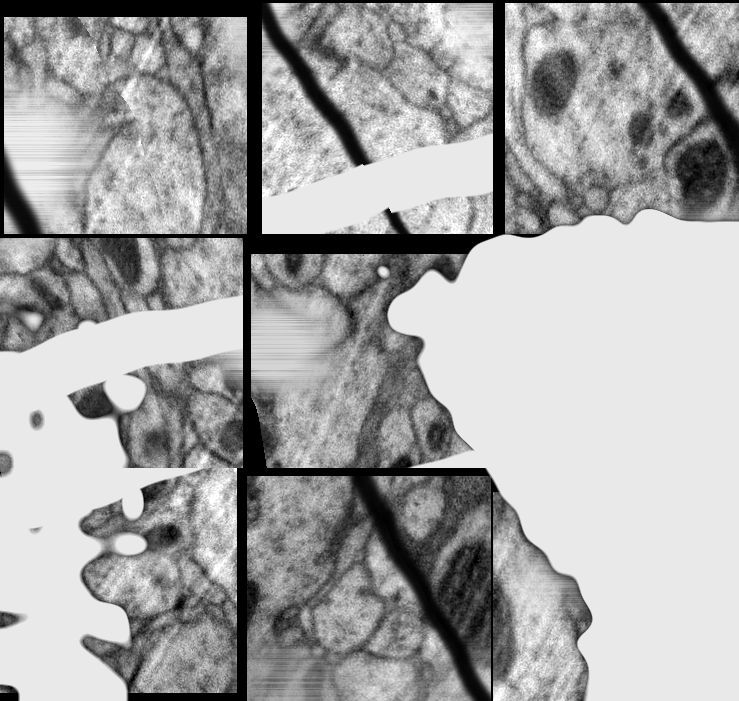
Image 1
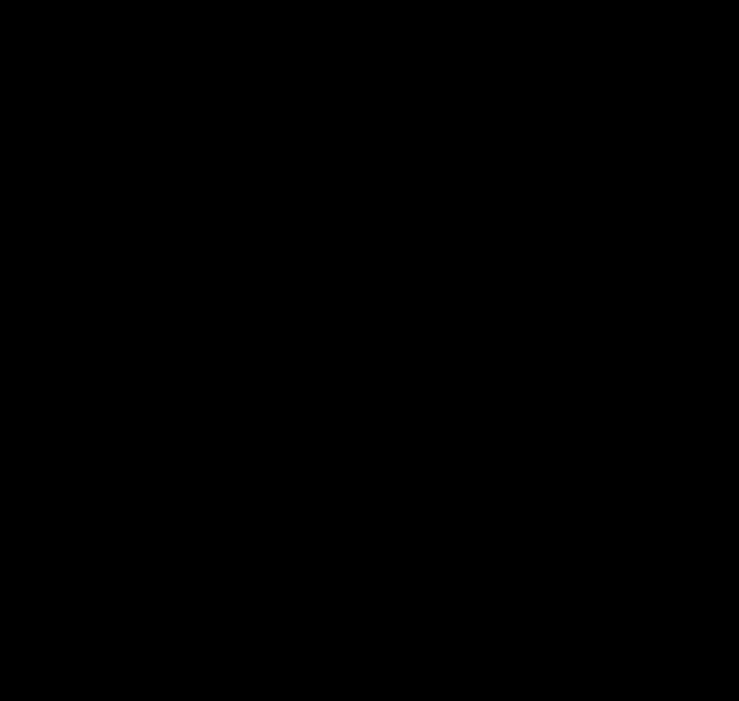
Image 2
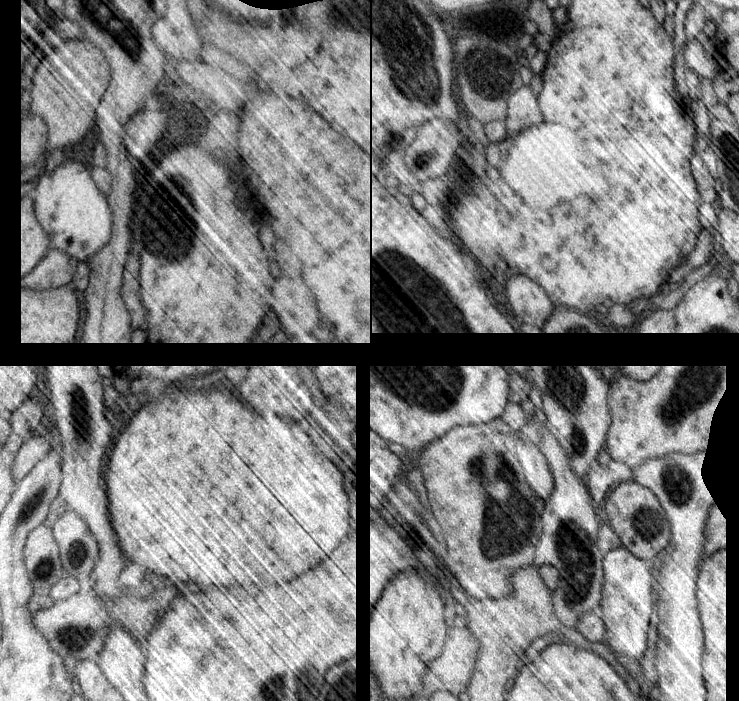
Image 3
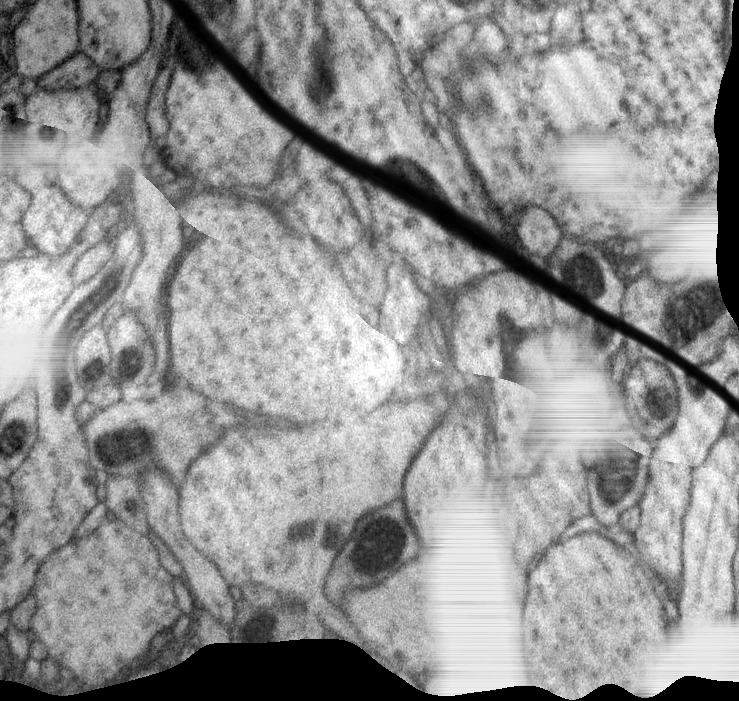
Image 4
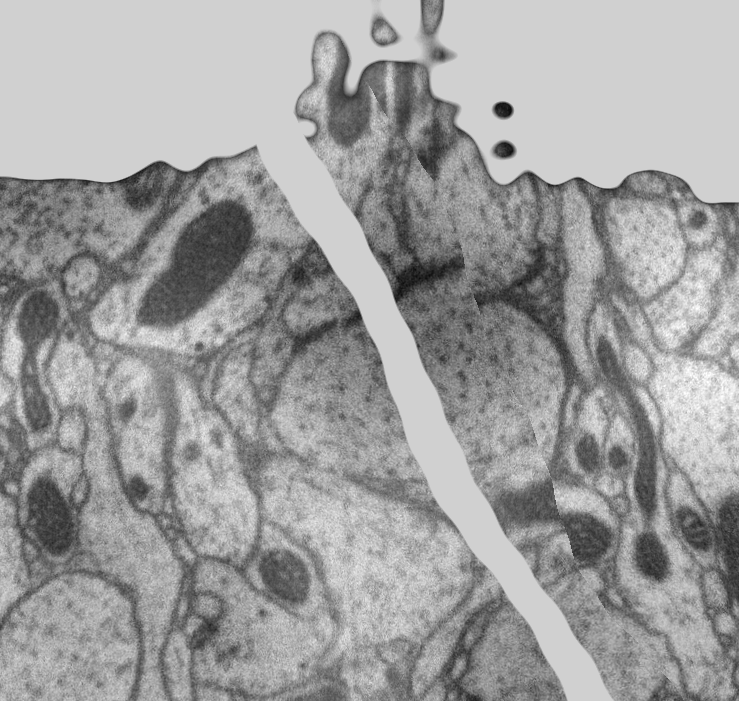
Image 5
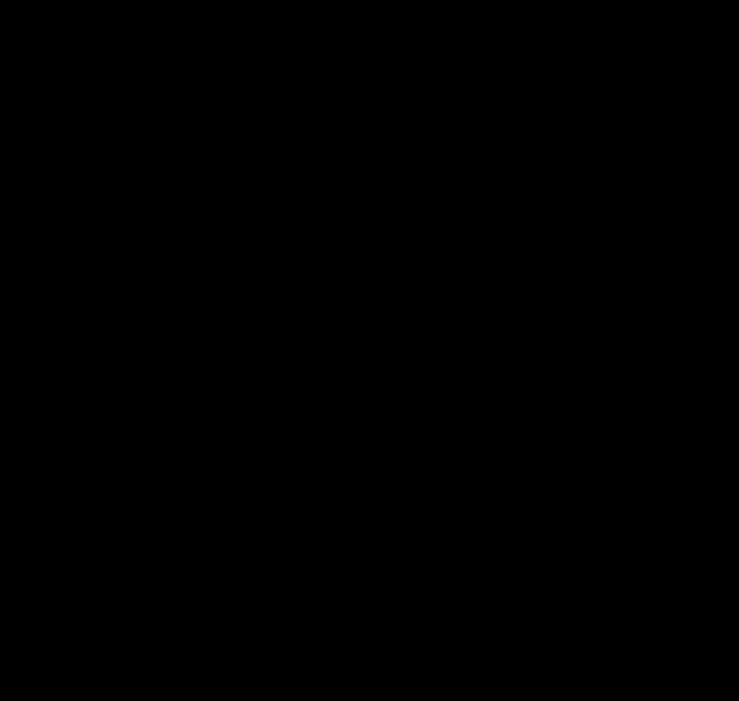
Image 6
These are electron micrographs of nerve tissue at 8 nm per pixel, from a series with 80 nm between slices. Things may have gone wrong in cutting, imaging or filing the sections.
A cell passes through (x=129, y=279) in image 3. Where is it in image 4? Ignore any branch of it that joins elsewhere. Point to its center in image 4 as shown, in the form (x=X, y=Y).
(x=157, y=123)

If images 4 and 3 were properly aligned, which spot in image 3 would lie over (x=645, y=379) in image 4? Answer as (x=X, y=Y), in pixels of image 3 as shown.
(x=627, y=501)

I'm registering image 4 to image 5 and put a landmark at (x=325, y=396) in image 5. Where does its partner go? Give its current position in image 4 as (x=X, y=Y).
(x=348, y=342)

